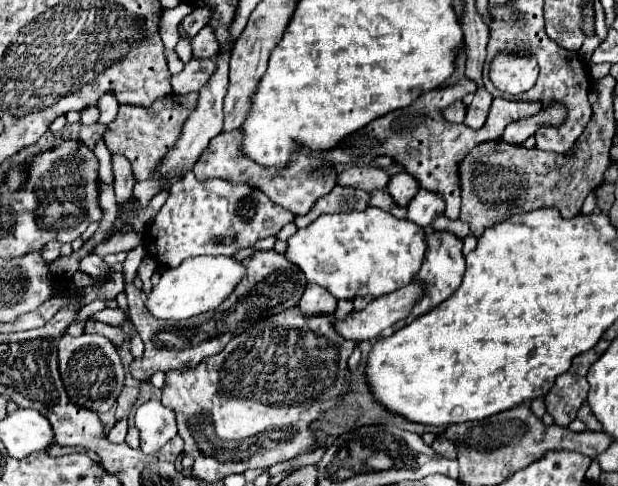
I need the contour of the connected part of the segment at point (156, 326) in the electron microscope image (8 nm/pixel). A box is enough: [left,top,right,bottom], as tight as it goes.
[123,244,306,381]

